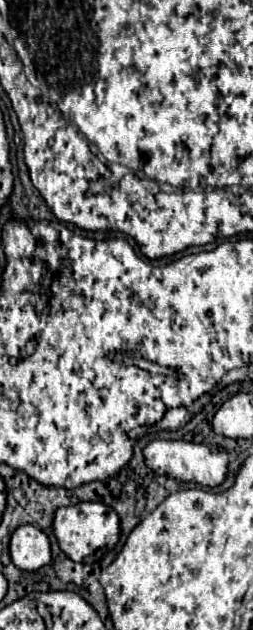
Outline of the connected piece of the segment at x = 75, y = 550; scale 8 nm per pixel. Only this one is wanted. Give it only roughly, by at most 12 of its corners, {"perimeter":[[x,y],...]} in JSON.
{"perimeter":[[97,501],[59,507],[61,551],[95,563],[117,545],[119,517]]}

